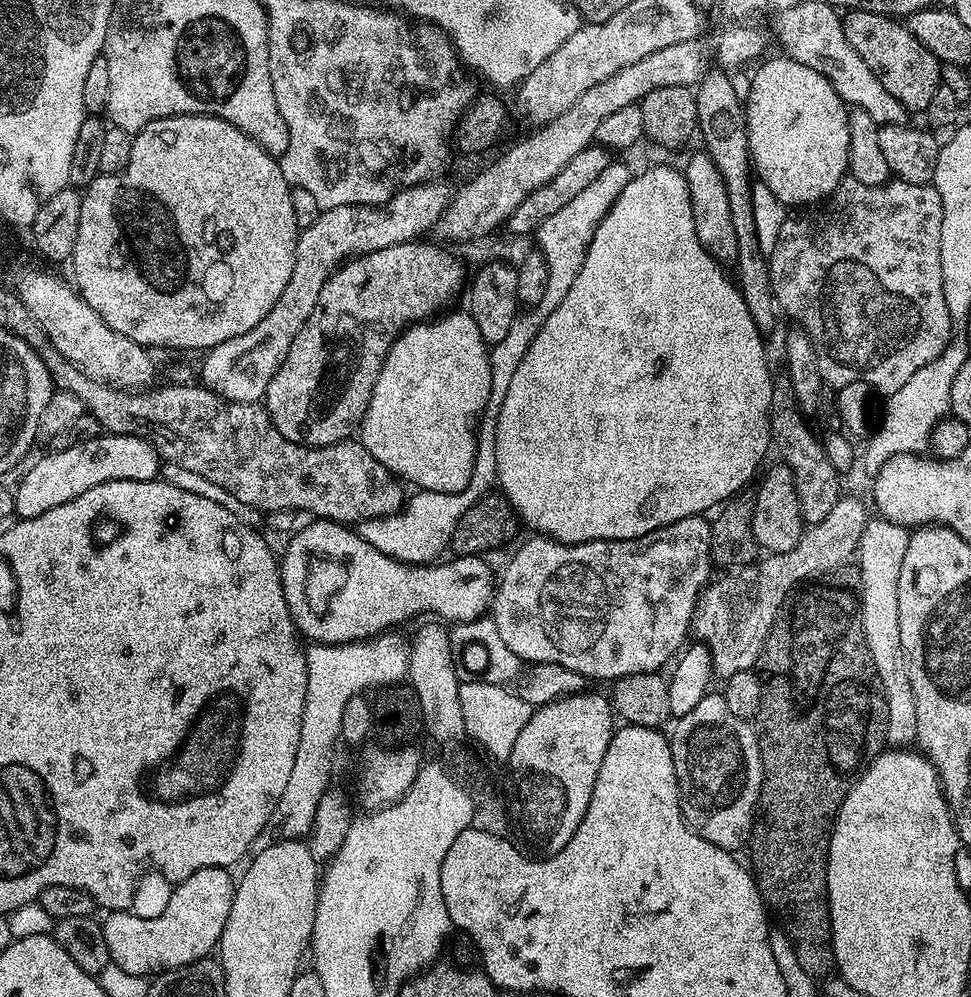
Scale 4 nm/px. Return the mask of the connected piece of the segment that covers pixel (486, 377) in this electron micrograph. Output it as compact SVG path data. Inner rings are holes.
M471 311L451 312L427 322L414 324L411 328L405 328L400 333L400 337L392 344L387 359L384 360L382 370L372 388L368 409L358 428L358 436L360 432L359 439L364 448L370 450L370 454L374 454L374 458L378 458L378 462L382 462L382 466L389 468L401 481L407 482L409 485L411 485L410 483L417 484L415 487L425 492L461 492L466 490L476 461L478 421L484 407L488 405L488 395L490 394L490 358L488 357L490 345L482 338L482 330L478 330L478 322L474 322Z

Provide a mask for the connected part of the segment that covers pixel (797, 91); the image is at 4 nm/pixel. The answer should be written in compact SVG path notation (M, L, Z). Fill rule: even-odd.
M791 58L784 60L770 60L762 65L756 72L756 77L752 80L752 100L750 96L750 148L754 153L754 160L764 167L763 179L772 187L772 193L779 198L781 204L791 206L791 204L815 205L817 202L823 202L845 183L844 175L847 177L850 172L850 161L852 159L851 130L852 121L850 119L850 108L843 98L838 94L836 86L816 68L798 62Z

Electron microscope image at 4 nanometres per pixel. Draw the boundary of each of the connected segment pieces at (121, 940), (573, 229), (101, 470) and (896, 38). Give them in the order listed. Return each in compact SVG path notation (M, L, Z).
M203 868L190 874L190 878L186 878L172 889L166 910L158 918L134 916L128 910L109 911L105 915L108 917L103 917L102 925L111 963L129 971L130 974L148 978L153 974L168 972L171 968L181 968L195 960L205 959L211 953L208 951L211 948L213 951L219 945L220 935L226 926L226 918L230 918L230 906L234 902L237 886L234 876L232 880L232 874L226 868Z
M611 162L606 166L601 176L595 179L586 190L571 198L556 214L551 214L534 233L538 250L544 255L544 261L548 264L548 287L544 289L543 303L549 309L558 306L562 298L574 286L574 278L578 278L578 270L582 270L582 262L588 253L590 242L594 238L594 232L626 186L632 181L633 169L630 170L624 164Z
M99 435L73 448L64 448L61 452L42 457L25 474L20 489L17 487L14 492L16 507L23 519L46 514L46 510L54 510L54 506L62 506L62 502L70 502L107 480L155 480L161 475L161 457L144 437Z
M852 10L847 13L845 28L856 49L868 59L868 63L871 64L873 68L882 73L882 79L886 90L890 90L890 94L894 94L894 98L898 98L898 102L902 102L905 109L928 109L930 102L934 98L934 94L938 91L942 83L942 77L940 77L942 61L909 30L907 23L901 22L891 15L884 15L880 12Z

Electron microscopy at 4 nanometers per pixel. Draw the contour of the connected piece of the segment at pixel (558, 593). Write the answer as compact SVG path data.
M703 515L682 518L673 524L662 526L645 536L633 540L591 540L581 544L563 544L561 540L554 540L543 534L533 535L533 540L528 540L512 556L512 561L504 568L504 576L499 577L494 603L490 609L493 616L494 627L502 634L502 639L521 661L532 664L557 664L566 666L566 670L574 670L582 674L589 681L607 680L613 682L630 674L661 671L668 659L675 657L685 647L692 630L692 616L696 613L696 603L700 601L702 589L709 583L713 575L714 561L711 554L712 525Z

